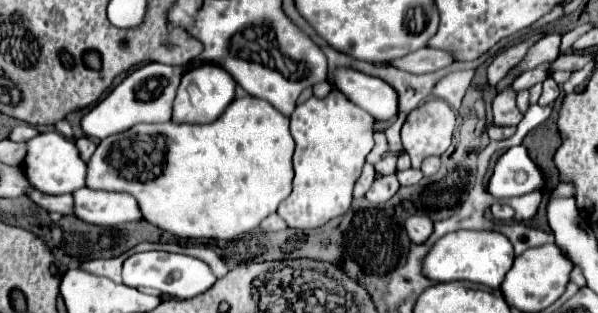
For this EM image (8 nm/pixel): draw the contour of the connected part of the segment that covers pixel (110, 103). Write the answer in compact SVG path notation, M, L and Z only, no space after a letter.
M145 64L133 70L105 100L97 102L91 108L91 112L83 116L81 130L89 138L103 140L107 136L125 132L139 122L153 124L153 122L171 120L171 106L173 106L175 92L183 72L185 72L183 66L165 66L165 64Z

